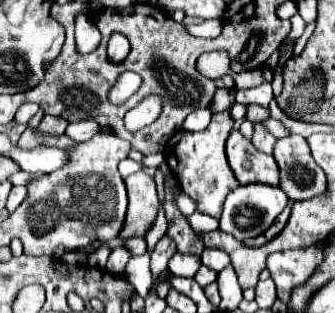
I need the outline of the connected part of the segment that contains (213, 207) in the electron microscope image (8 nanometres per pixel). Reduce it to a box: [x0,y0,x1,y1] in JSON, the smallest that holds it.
[165,112,239,218]

